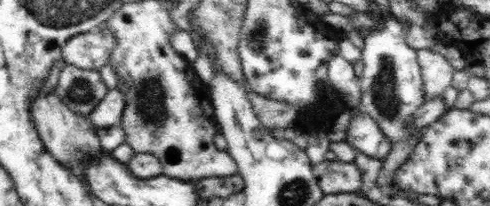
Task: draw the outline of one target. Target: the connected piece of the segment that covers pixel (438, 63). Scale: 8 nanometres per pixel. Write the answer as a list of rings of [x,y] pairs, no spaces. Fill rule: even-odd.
[[[435,49],[417,51],[425,94],[432,100],[442,94],[452,84],[455,70],[453,66]]]

